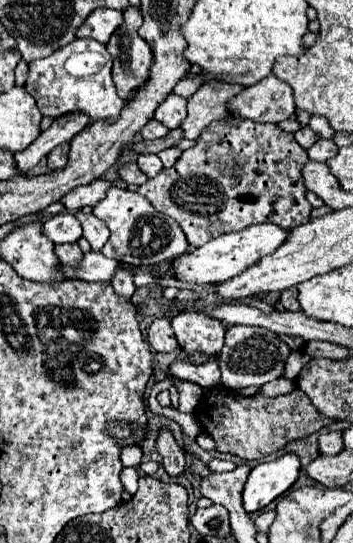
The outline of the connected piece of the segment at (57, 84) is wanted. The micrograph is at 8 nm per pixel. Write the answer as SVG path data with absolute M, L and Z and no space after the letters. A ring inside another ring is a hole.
M76 39L70 45L66 45L64 49L58 49L56 53L52 53L50 57L44 57L40 61L32 61L28 81L26 81L26 91L36 99L38 109L40 109L42 115L60 117L60 115L70 113L70 111L84 111L92 117L90 123L112 121L120 115L120 109L124 107L124 101L116 93L116 87L114 87L112 75L110 75L110 67L112 67L112 57L108 55L108 51L102 43L98 43L96 39ZM80 51L98 51L98 53L104 55L106 63L102 67L98 67L98 71L94 75L74 77L66 71L64 63L68 61L70 55L80 53Z

